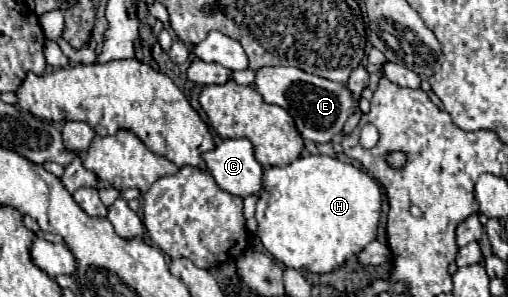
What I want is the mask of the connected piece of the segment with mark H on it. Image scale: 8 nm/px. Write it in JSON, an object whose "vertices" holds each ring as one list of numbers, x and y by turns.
{"vertices":[[302,155,296,161,292,161,286,167,268,167,264,173,264,191,258,199,256,205,256,221,258,221,258,237,262,241,262,245,266,247,266,251,270,255,274,255,278,261,282,261,286,267,292,269,306,269,310,273,330,273,338,267,342,267,350,257,356,257,370,241,376,239,376,231,378,231,378,221,380,221,380,211,382,211,382,195,378,193,378,185,374,183,374,179,364,173,362,169,356,169,350,163,342,163,336,157,326,157,326,155]]}

